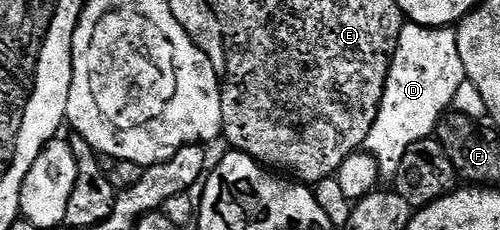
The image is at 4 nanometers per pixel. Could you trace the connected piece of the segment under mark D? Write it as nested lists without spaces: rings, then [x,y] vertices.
[[[404,22],[387,74],[387,88],[379,106],[379,116],[373,121],[373,129],[369,129],[365,144],[366,153],[375,159],[384,180],[394,180],[401,157],[405,157],[409,145],[417,145],[417,141],[430,139],[436,134],[439,120],[452,106],[454,95],[466,78],[452,28],[422,27]]]

